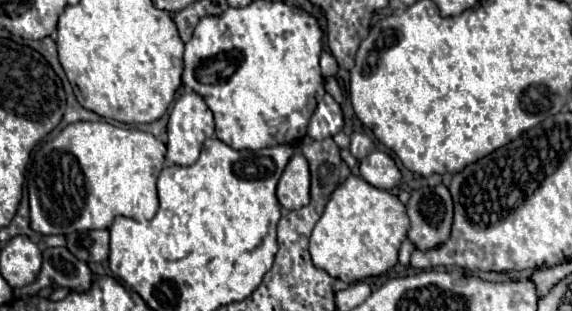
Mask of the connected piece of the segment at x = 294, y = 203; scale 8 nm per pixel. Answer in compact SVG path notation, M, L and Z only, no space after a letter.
M294 153L278 181L278 201L284 209L300 209L310 203L310 171L302 153Z

